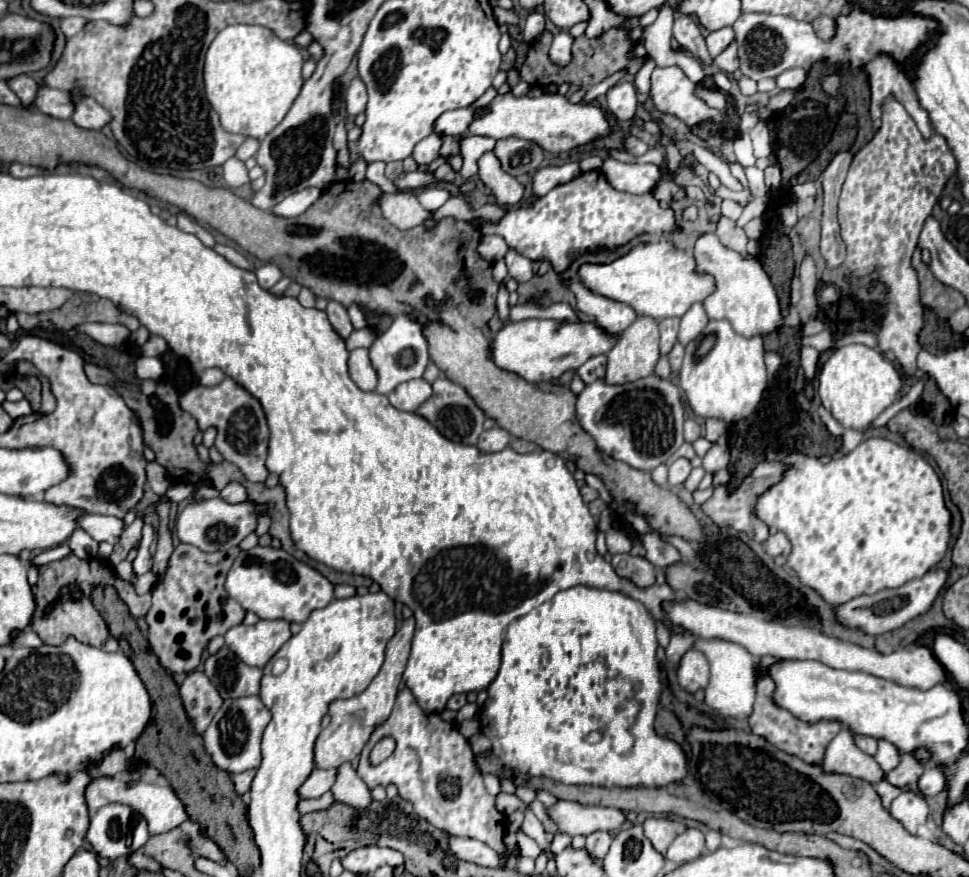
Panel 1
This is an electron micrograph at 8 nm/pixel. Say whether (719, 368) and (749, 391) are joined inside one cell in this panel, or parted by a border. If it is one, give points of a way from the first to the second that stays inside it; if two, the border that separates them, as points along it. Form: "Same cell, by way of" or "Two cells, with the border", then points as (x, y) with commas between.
Same cell, by way of (734, 383)

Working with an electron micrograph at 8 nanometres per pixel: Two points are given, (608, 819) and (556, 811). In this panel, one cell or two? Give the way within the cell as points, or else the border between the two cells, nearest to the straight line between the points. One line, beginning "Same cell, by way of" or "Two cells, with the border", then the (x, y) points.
Same cell, by way of (582, 820)

